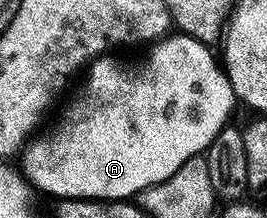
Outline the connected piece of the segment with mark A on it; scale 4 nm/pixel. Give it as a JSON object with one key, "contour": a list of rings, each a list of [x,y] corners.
{"contour":[[[170,35],[148,50],[149,58],[142,65],[124,65],[113,55],[98,57],[87,70],[85,86],[66,107],[61,125],[46,137],[29,142],[23,154],[25,180],[34,190],[50,193],[53,199],[127,201],[171,179],[183,163],[208,153],[215,135],[234,120],[233,108],[239,105],[229,76],[213,52],[194,37]]]}

